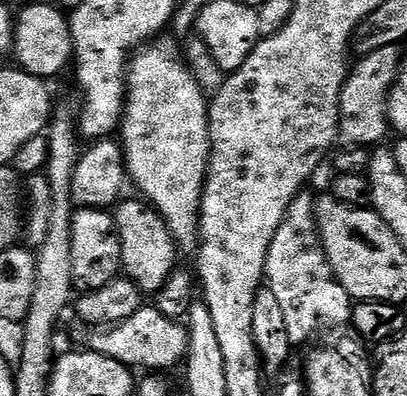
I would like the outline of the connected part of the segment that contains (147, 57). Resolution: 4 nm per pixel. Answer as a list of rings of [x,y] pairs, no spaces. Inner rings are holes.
[[[161,40],[153,41],[151,44],[145,45],[131,59],[128,68],[128,97],[124,104],[124,116],[122,119],[122,145],[124,147],[124,159],[128,165],[128,176],[131,185],[136,185],[141,190],[143,197],[146,199],[149,206],[153,210],[157,210],[162,216],[162,220],[167,224],[168,230],[173,238],[176,239],[176,244],[181,255],[195,255],[198,250],[198,239],[200,236],[200,201],[204,195],[204,182],[208,179],[208,161],[212,155],[212,141],[210,140],[210,128],[208,127],[208,108],[210,105],[209,99],[198,88],[198,84],[194,80],[194,76],[188,70],[188,64],[182,57],[182,50],[179,45],[175,46],[172,42],[160,42]]]

